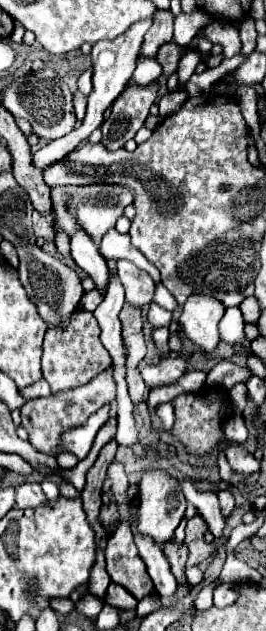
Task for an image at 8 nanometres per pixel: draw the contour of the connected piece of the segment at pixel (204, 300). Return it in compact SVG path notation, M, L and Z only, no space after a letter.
M192 294L182 306L178 322L186 338L190 338L194 344L198 344L204 352L210 354L220 342L218 322L222 316L224 316L224 306L216 298L204 294Z

